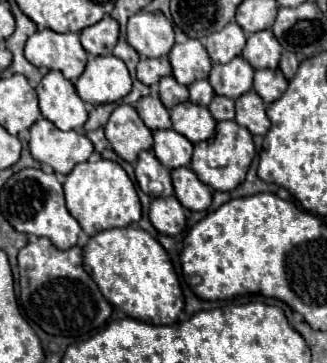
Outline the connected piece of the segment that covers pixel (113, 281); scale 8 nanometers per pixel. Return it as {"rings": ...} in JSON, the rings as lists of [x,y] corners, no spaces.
{"rings":[[[141,228],[101,230],[83,246],[83,268],[91,274],[101,294],[127,316],[151,324],[175,324],[185,302],[165,248]]]}

